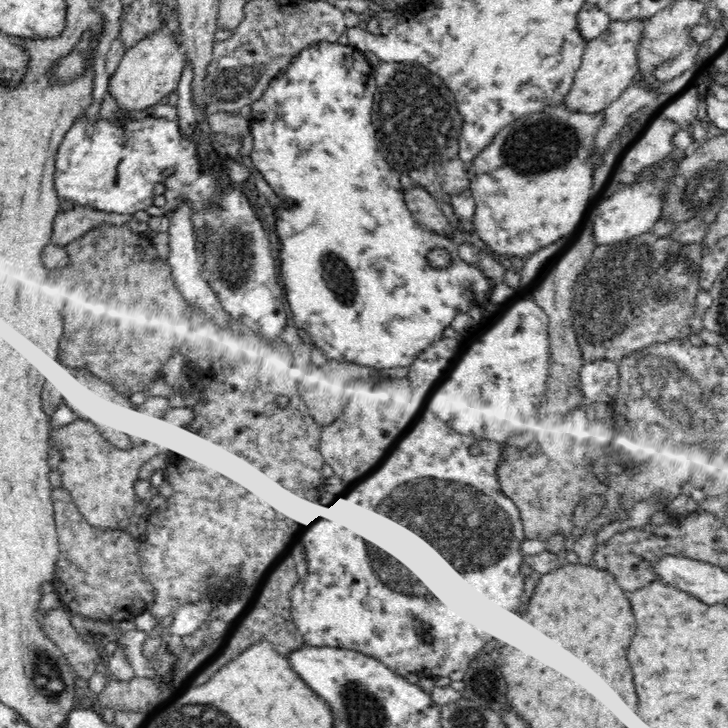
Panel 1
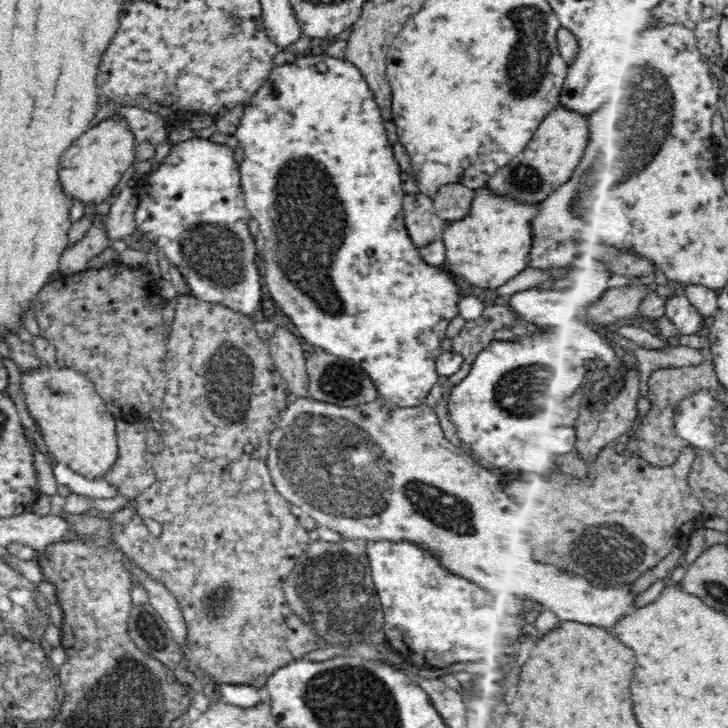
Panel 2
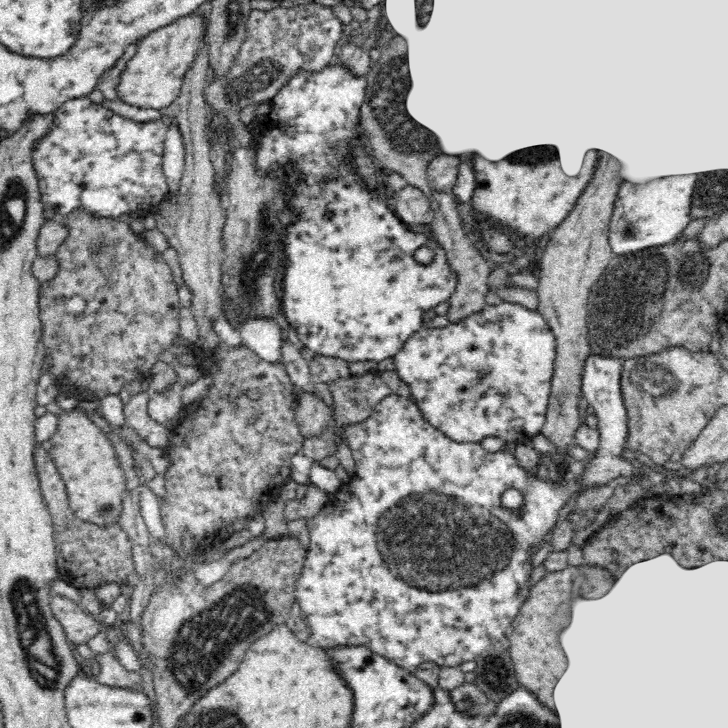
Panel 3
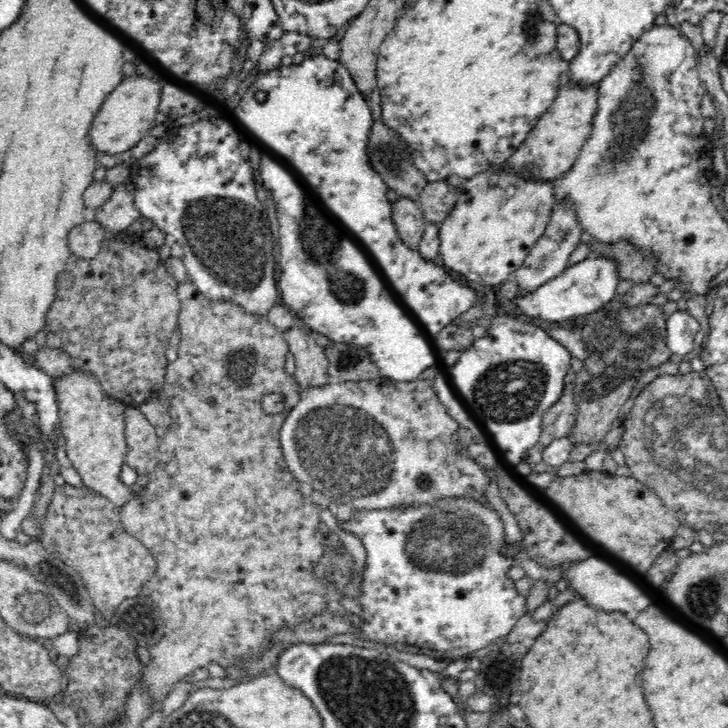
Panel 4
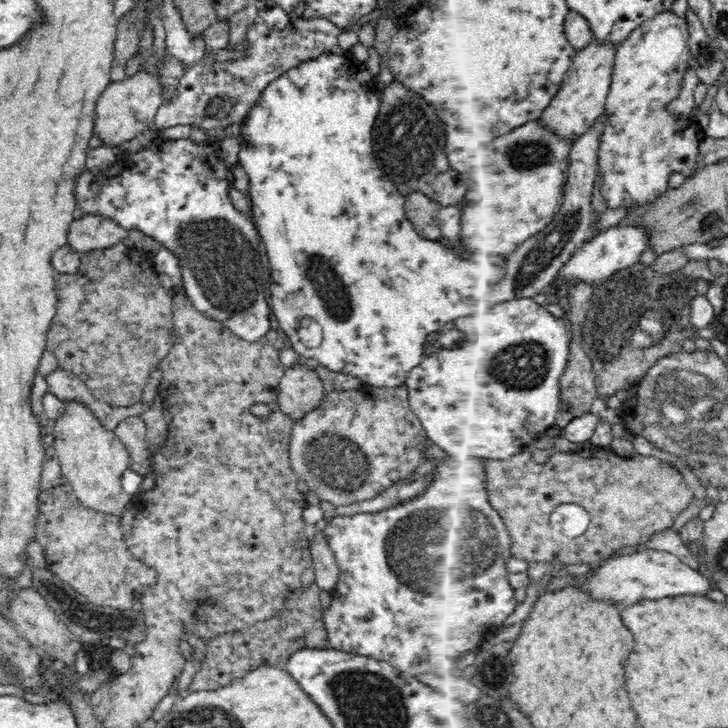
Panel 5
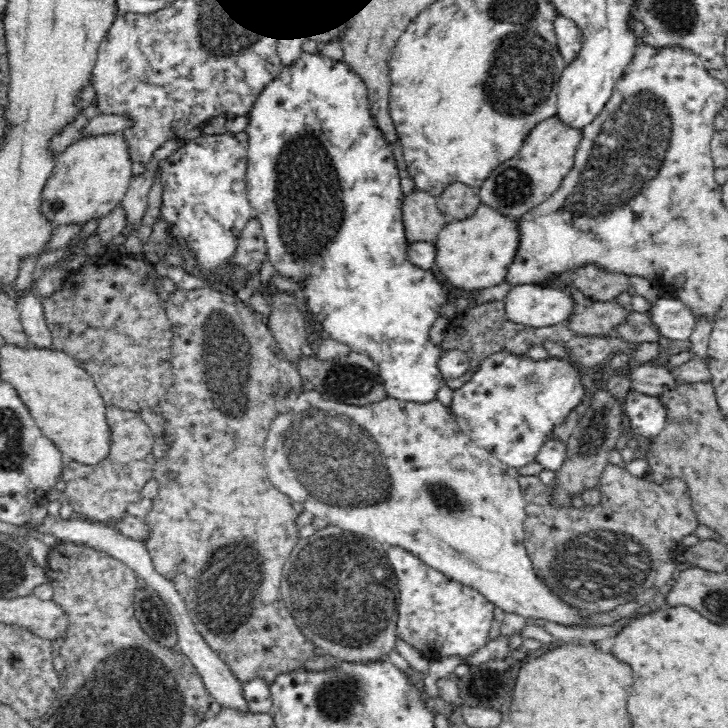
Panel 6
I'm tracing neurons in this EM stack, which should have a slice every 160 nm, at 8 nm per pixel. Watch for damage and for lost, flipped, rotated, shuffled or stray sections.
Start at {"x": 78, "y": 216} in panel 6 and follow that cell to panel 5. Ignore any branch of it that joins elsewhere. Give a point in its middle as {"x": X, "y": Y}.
{"x": 127, "y": 108}

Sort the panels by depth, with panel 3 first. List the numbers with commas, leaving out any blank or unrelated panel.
3, 1, 5, 4, 2, 6

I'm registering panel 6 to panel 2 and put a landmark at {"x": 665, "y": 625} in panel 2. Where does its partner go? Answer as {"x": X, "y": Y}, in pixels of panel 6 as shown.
{"x": 663, "y": 632}

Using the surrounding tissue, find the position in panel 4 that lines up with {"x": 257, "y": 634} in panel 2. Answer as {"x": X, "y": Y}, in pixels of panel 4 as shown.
{"x": 261, "y": 625}

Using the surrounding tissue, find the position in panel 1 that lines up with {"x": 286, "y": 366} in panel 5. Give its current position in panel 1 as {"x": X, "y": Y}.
{"x": 294, "y": 360}

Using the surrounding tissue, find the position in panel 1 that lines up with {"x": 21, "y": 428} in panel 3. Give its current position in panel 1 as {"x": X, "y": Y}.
{"x": 25, "y": 444}

